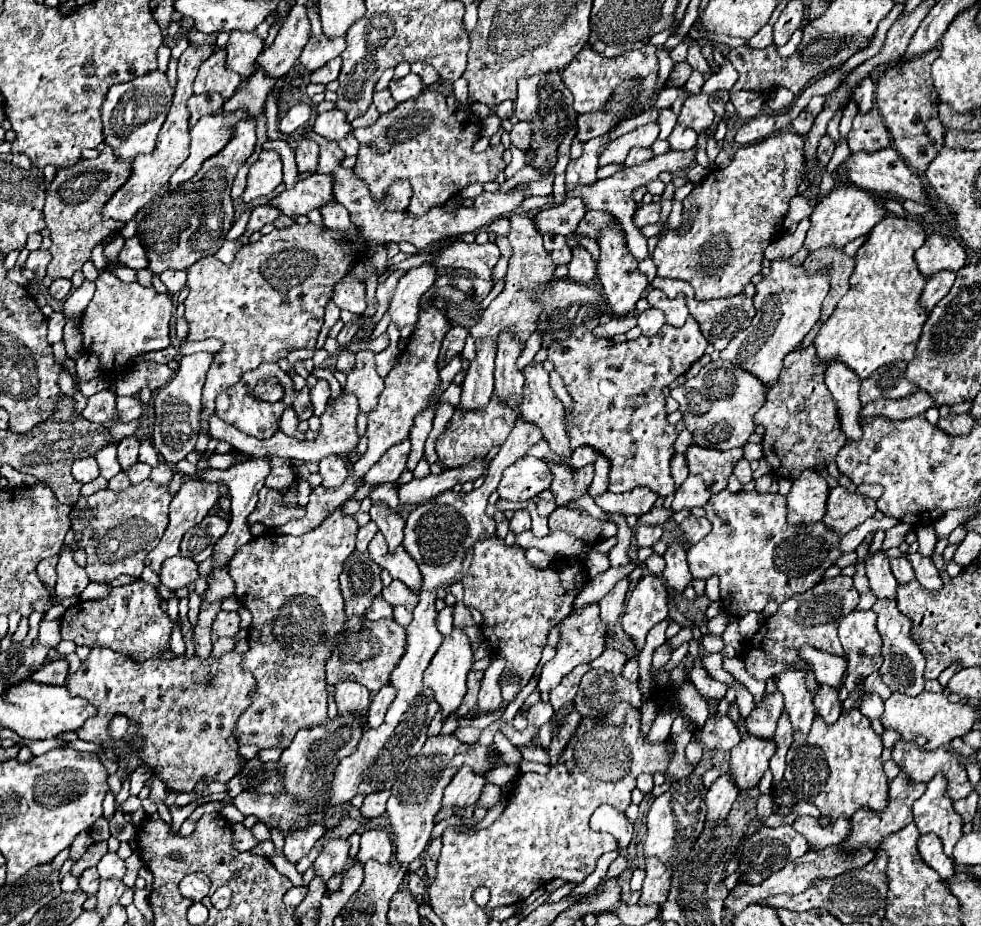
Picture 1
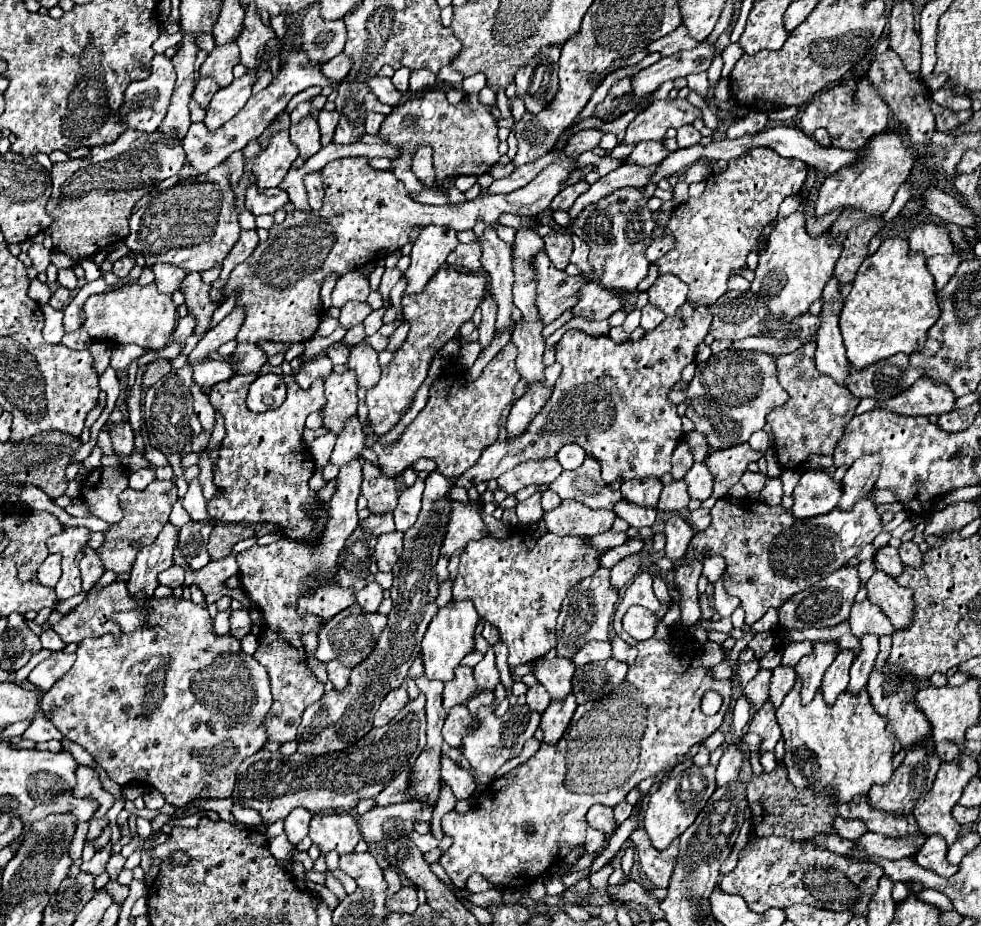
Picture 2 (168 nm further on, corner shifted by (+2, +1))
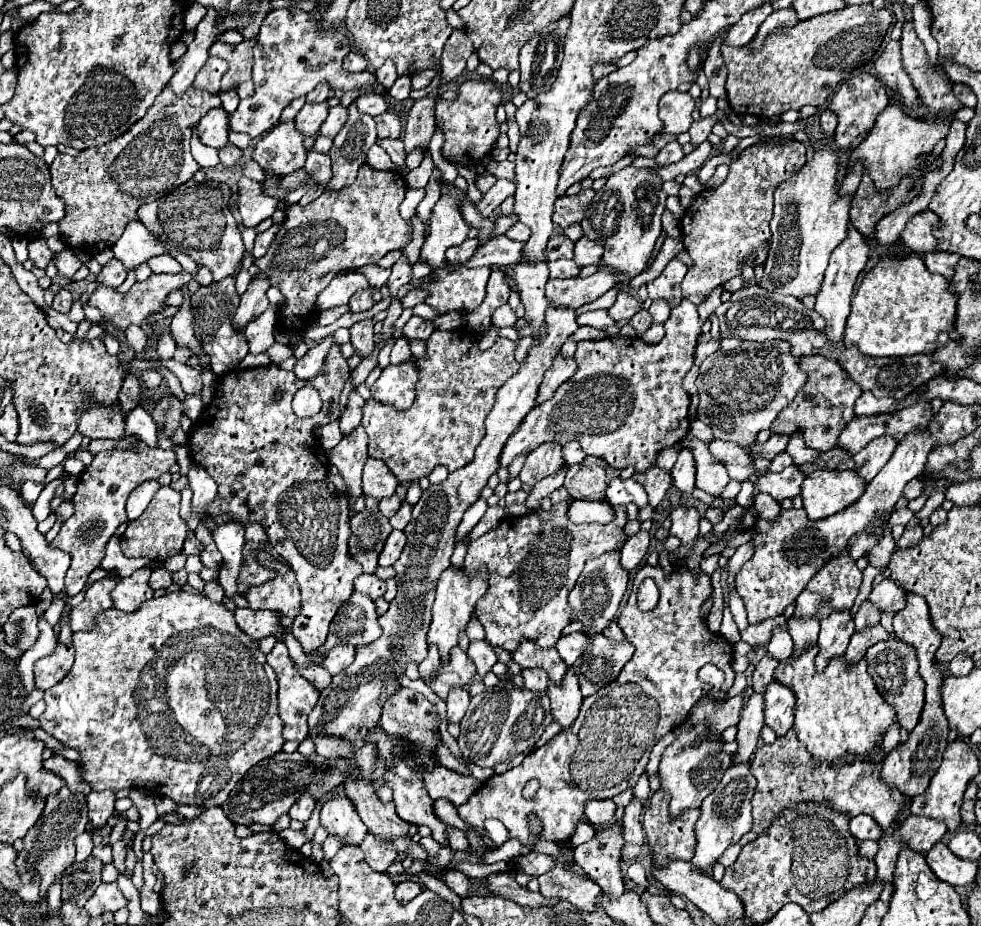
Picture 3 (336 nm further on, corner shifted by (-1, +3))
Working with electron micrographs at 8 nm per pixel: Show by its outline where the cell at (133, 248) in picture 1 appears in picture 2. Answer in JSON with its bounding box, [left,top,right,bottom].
[113,258,135,278]

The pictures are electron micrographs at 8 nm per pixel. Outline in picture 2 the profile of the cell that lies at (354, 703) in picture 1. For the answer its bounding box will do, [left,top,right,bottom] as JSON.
[325,660,351,690]

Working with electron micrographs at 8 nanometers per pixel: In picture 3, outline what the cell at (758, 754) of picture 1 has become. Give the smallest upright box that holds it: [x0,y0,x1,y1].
[764,682,794,736]

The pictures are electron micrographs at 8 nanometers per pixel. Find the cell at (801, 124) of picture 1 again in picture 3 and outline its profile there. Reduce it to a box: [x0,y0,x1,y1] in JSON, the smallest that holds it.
[826,74,888,150]

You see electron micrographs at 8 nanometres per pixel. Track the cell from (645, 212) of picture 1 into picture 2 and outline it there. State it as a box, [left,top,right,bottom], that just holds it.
[653,148,805,304]

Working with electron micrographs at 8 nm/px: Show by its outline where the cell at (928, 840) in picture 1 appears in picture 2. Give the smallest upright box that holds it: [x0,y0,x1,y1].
[915,834,959,878]

